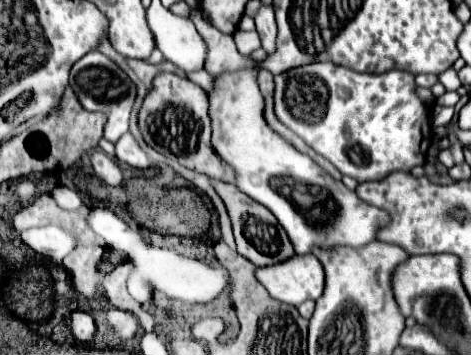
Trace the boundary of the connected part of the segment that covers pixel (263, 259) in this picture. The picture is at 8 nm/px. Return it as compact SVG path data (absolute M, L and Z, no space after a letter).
M213 181L213 187L227 205L227 211L229 211L229 217L231 217L231 223L233 223L235 241L237 241L237 251L243 253L243 257L247 257L257 267L267 267L267 265L283 263L283 261L287 261L295 255L293 245L291 245L285 229L279 225L279 221L275 219L275 215L267 207L259 205L257 201L251 201L251 197L241 193L237 189L237 185Z

